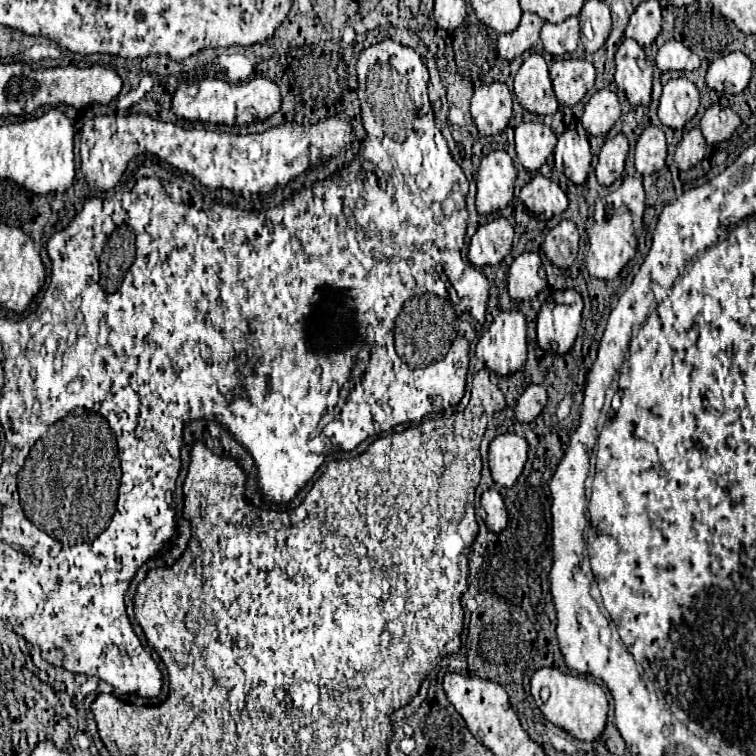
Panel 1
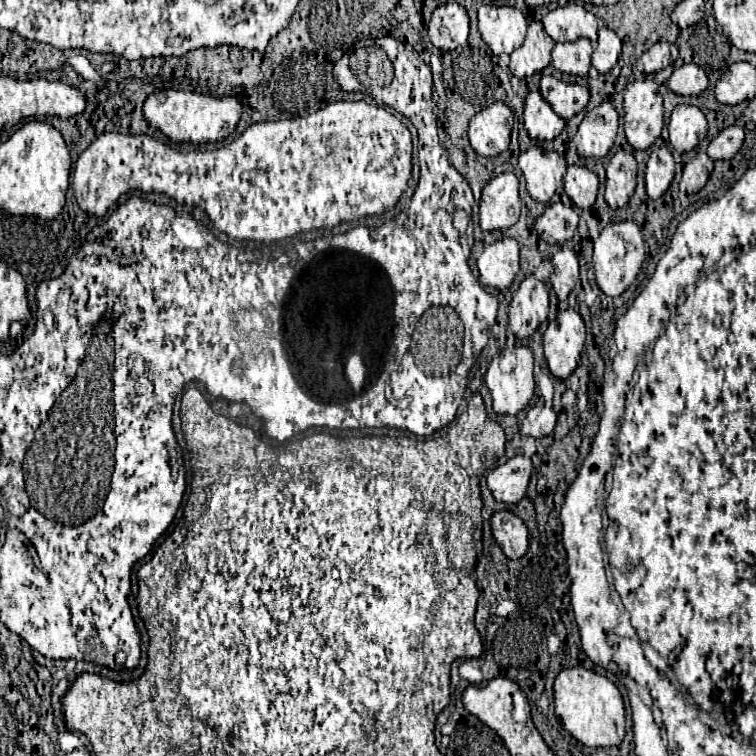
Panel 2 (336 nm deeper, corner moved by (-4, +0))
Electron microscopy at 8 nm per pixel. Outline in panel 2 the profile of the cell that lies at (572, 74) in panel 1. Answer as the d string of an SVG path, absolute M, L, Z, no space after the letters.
M544 75L538 85L540 95L550 103L556 115L562 119L574 117L582 111L590 99L590 91L578 83L564 83L552 75Z

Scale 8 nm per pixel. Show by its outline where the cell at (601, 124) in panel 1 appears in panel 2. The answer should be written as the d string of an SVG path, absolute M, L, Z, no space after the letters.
M610 101L586 111L574 135L574 149L580 157L600 159L608 155L618 131L618 113Z

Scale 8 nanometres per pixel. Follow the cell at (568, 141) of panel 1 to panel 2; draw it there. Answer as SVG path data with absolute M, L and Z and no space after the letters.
M570 165L564 177L564 189L576 207L580 207L582 211L590 209L598 193L598 177L594 171L586 167Z

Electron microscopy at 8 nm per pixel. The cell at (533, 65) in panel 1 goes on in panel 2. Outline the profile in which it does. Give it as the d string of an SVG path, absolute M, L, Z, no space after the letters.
M536 89L528 93L524 105L524 129L530 139L554 141L562 133L564 125L566 121L552 111Z

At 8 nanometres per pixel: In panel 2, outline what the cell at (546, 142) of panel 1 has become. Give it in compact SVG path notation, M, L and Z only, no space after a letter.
M532 147L520 153L518 167L526 179L526 189L532 199L538 203L546 203L552 199L556 189L562 185L566 163L556 151Z

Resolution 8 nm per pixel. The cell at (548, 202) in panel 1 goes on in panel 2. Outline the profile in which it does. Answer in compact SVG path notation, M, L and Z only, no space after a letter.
M554 203L536 219L534 227L542 241L560 245L574 237L578 227L578 213L572 207Z

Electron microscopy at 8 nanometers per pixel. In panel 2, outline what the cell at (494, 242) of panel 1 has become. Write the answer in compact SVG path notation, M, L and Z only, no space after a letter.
M504 237L486 247L478 257L478 271L480 281L486 287L494 287L498 291L508 289L520 271L518 243L510 237Z

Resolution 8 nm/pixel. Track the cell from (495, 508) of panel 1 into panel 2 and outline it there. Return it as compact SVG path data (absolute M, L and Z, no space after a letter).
M512 511L492 515L492 533L508 559L520 559L528 549L528 529Z

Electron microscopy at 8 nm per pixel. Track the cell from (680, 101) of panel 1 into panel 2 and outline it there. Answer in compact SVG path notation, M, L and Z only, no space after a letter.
M678 105L670 117L670 145L678 153L688 153L700 145L708 135L708 123L704 113L692 105Z

